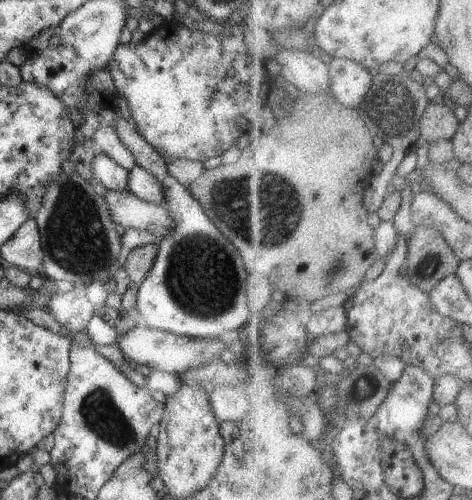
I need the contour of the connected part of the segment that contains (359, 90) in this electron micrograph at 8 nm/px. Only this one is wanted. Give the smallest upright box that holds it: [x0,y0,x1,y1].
[331,58,375,107]

